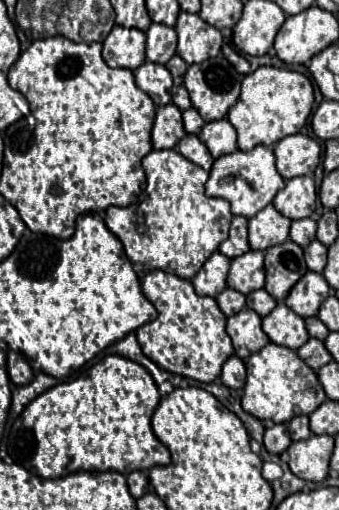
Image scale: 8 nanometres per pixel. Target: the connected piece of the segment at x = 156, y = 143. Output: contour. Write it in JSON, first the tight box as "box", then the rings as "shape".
{"box":[153,104,185,148],"shape":[[[165,104],[157,108],[157,118],[153,124],[153,148],[175,148],[177,142],[185,136],[181,110],[175,104]]]}

